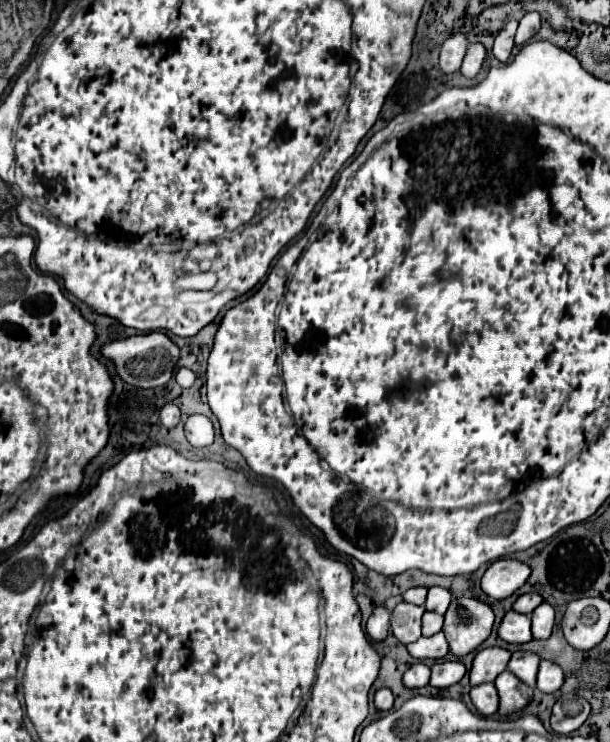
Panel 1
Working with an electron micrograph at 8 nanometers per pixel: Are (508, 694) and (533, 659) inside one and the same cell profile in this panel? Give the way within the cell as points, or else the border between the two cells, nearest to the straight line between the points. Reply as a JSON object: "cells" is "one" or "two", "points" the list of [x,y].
{"cells":"two","points":[[508,669],[523,683],[535,689]]}

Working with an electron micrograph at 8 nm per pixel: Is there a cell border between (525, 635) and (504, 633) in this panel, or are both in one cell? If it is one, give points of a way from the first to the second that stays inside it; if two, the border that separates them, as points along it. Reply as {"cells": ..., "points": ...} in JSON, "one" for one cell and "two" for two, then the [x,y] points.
{"cells":"one","points":[[523,635]]}

